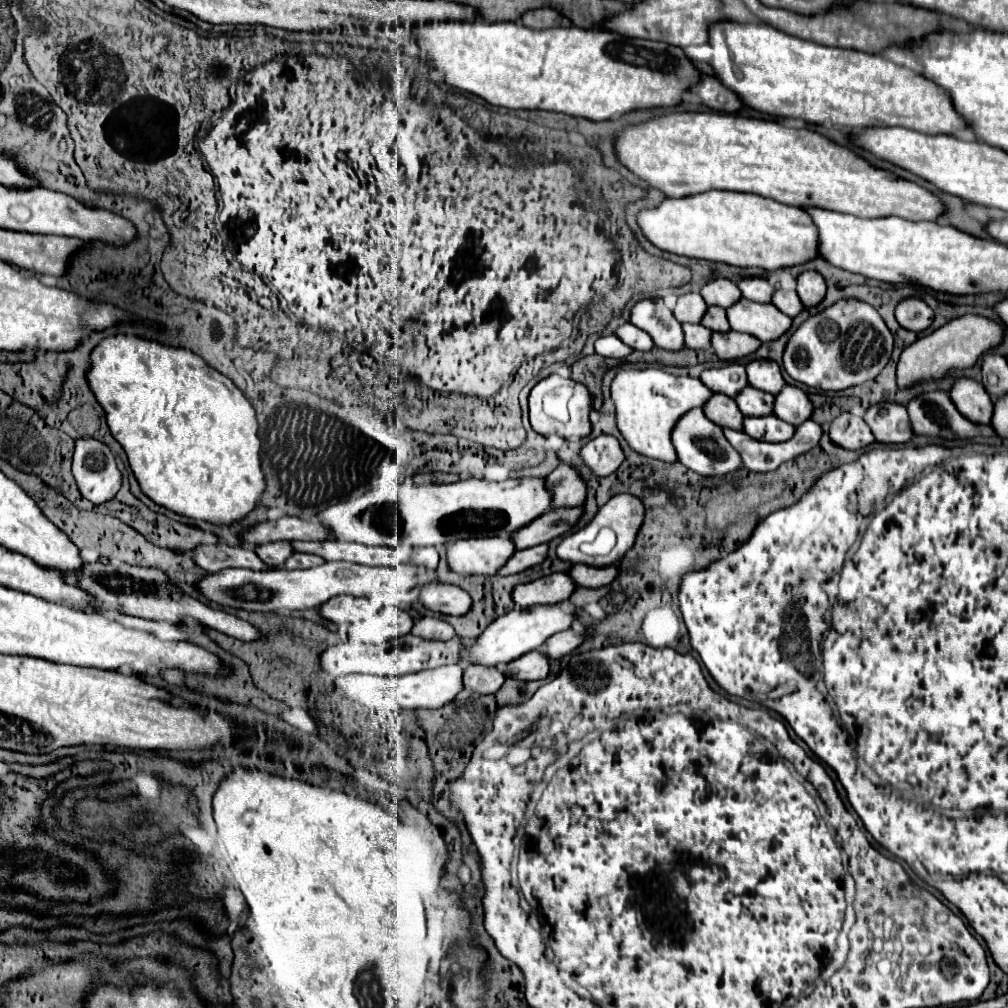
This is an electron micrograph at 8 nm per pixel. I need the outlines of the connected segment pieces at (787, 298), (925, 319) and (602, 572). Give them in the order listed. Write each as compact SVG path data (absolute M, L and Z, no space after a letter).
M776 290L774 296L772 296L772 304L780 312L784 312L786 316L790 316L790 318L796 318L804 310L798 294L796 292L788 292L788 290Z
M906 298L896 306L896 320L906 330L922 332L934 320L934 310L920 298Z
M576 564L568 574L574 578L574 582L576 582L578 586L600 588L600 586L608 586L614 578L618 578L620 568L618 568L616 564L604 566L604 568L586 566L586 564Z

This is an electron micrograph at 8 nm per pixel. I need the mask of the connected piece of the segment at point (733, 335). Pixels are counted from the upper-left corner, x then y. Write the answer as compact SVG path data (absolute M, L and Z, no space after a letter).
M714 332L712 334L712 346L718 354L720 360L738 360L738 358L744 358L752 352L756 352L760 348L760 340L750 336L750 334L740 334L740 332L726 332L726 334L720 334L720 332Z

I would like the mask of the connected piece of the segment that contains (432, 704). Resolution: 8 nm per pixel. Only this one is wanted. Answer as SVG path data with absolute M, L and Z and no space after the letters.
M440 666L436 670L414 672L406 676L368 676L368 674L348 674L336 680L342 696L364 704L370 710L418 710L418 708L442 708L452 702L456 694L464 688L460 666Z

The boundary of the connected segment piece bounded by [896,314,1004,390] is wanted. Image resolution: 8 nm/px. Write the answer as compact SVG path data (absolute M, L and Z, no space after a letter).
M966 314L966 316L954 318L948 324L944 324L942 328L934 330L932 334L918 338L914 344L910 344L900 354L898 368L896 368L898 388L906 390L920 382L940 380L946 374L952 374L954 370L972 368L984 352L996 348L1002 340L1004 340L1004 326L994 320L988 320L988 318L976 316L976 314Z

